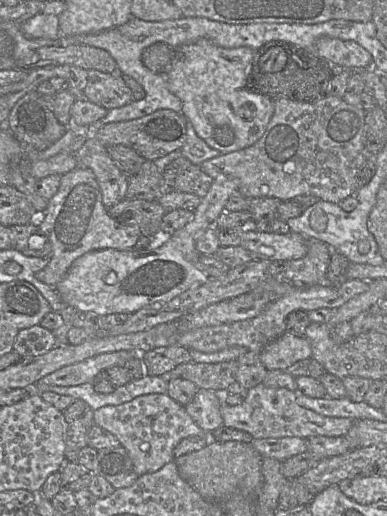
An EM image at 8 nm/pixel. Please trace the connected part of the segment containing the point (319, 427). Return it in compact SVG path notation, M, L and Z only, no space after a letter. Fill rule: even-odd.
M263 383L248 389L244 393L243 402L239 405L232 406L222 402L221 415L223 425L246 431L250 433L254 439L345 436L355 421L351 418L320 415L298 404L294 391L286 388L268 387Z

